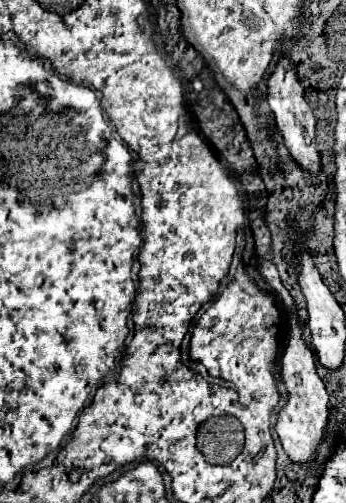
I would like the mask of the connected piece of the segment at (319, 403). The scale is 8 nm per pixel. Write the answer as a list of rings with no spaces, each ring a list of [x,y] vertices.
[[[297,316],[291,318],[289,342],[281,356],[281,378],[289,392],[289,402],[279,412],[275,432],[281,440],[283,450],[289,454],[291,462],[307,464],[307,460],[315,454],[317,446],[325,438],[325,428],[329,422],[329,394],[325,390],[325,384],[321,382],[321,378],[315,372],[315,356],[301,338],[301,330],[297,326]]]

